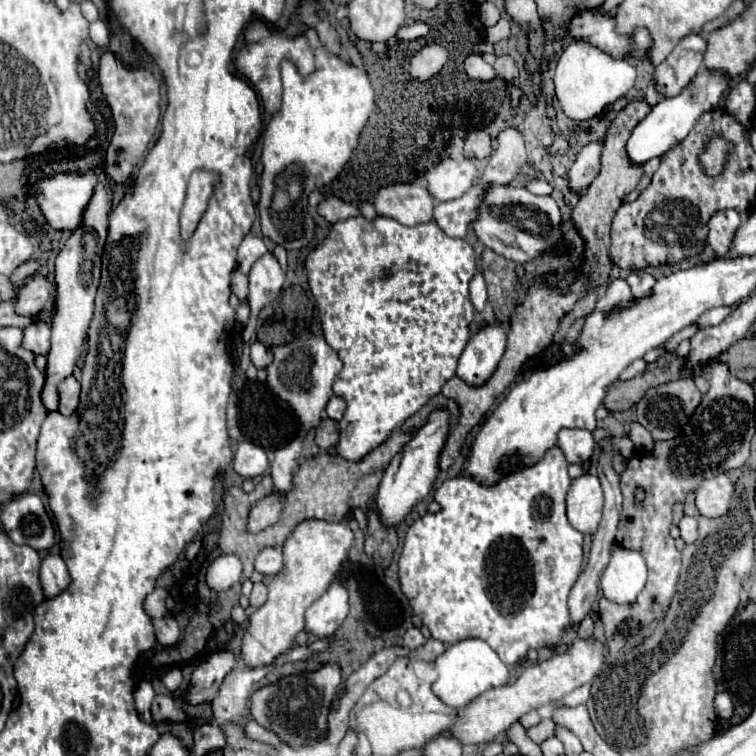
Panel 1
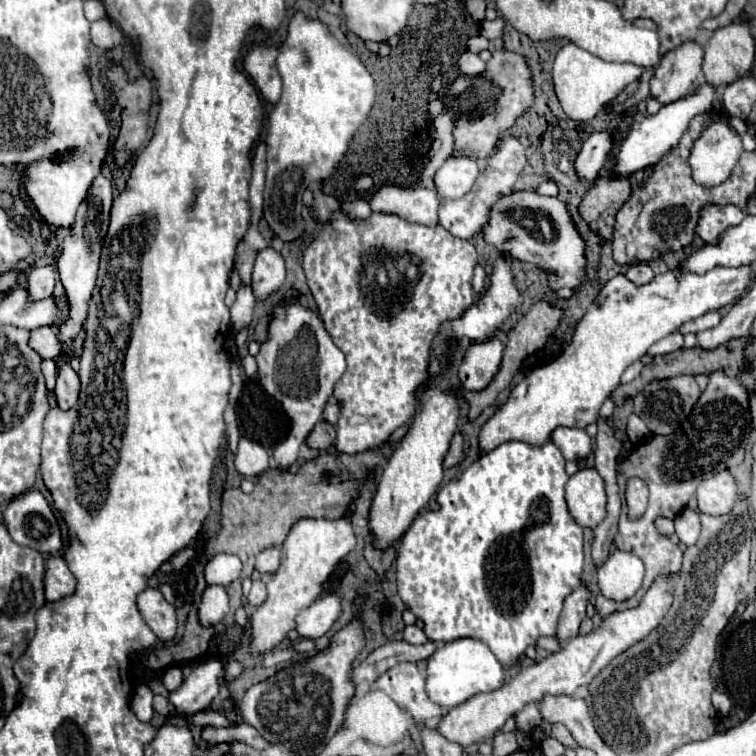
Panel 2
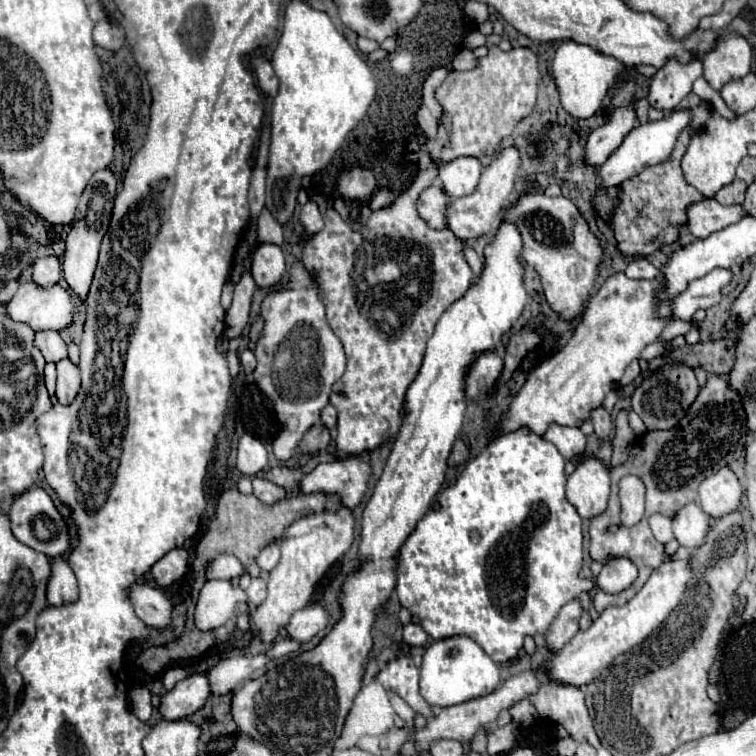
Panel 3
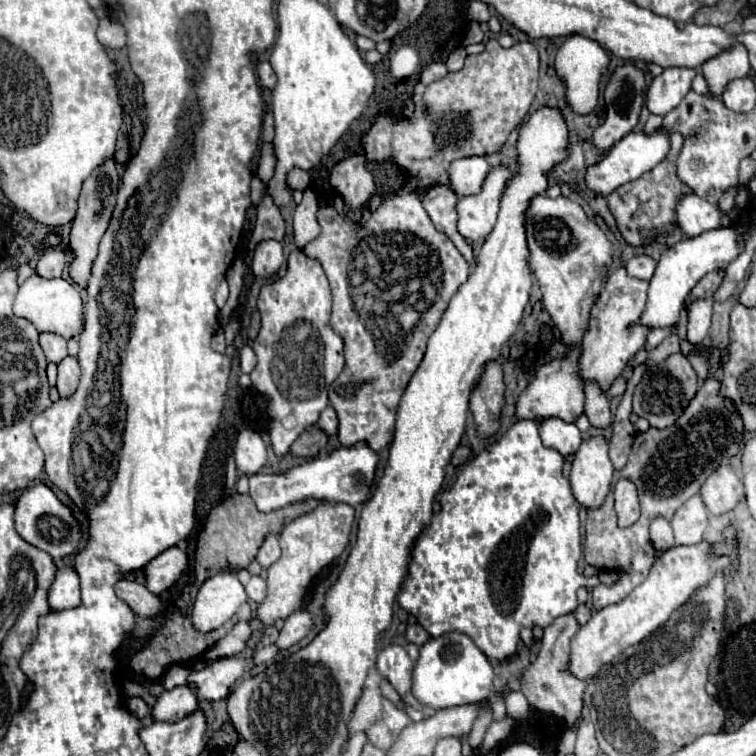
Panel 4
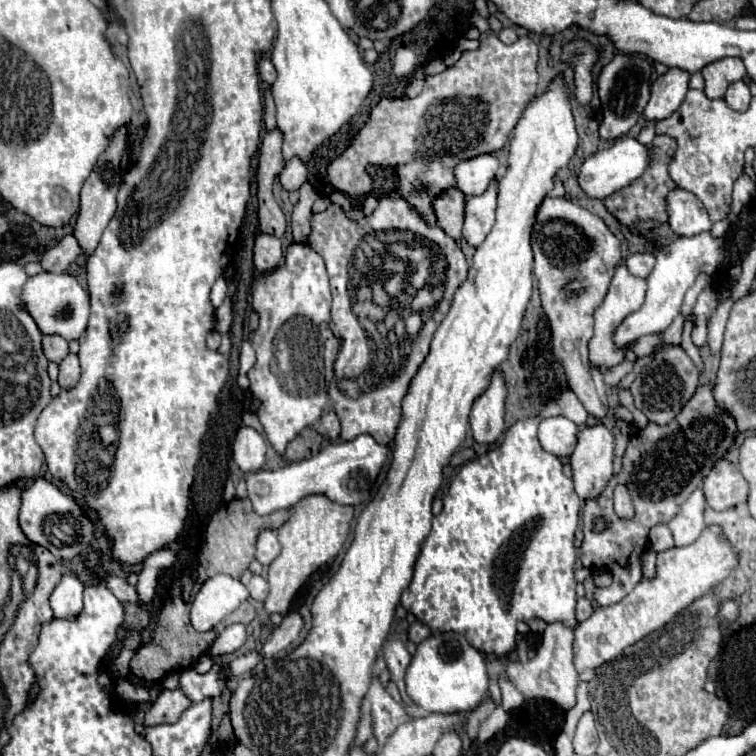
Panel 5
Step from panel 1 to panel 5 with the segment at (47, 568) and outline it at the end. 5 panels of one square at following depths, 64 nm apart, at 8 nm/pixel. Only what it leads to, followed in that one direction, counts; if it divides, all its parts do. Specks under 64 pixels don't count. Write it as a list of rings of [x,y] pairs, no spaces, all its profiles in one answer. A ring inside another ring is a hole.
[[[64,574],[50,594],[50,606],[56,618],[72,618],[82,610],[84,584],[74,574]]]

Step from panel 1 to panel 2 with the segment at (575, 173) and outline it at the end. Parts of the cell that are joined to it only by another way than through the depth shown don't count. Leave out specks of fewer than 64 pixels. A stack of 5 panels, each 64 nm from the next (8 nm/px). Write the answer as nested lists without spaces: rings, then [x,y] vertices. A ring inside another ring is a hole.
[[[596,132],[592,134],[584,144],[582,150],[576,156],[574,168],[580,180],[592,182],[598,172],[604,168],[606,160],[610,158],[612,150],[614,150],[614,138],[610,132]]]

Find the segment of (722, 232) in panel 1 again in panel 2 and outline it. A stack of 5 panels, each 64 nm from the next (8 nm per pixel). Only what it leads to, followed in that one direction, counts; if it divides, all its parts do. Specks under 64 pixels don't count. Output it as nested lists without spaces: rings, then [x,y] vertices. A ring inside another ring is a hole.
[[[706,206],[700,212],[700,222],[698,222],[698,236],[706,242],[706,244],[718,244],[722,232],[726,232],[726,228],[732,228],[736,224],[740,224],[744,218],[744,212],[740,208],[734,206]]]

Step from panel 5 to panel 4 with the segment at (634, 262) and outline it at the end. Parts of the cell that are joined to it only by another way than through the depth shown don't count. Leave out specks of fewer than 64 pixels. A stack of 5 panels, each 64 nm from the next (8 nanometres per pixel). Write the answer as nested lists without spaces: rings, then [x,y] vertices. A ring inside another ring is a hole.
[[[634,256],[626,264],[626,272],[630,276],[642,278],[642,280],[650,280],[652,278],[652,270],[656,270],[656,262],[650,256]]]

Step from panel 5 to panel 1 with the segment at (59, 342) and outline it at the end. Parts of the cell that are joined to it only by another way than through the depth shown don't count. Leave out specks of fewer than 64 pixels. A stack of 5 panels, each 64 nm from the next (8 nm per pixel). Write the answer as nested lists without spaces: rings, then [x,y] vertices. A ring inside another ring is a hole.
[[[32,322],[24,328],[22,346],[34,354],[46,356],[50,350],[50,326],[46,322]]]

